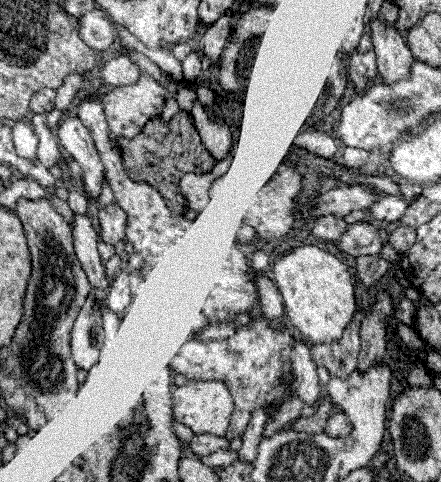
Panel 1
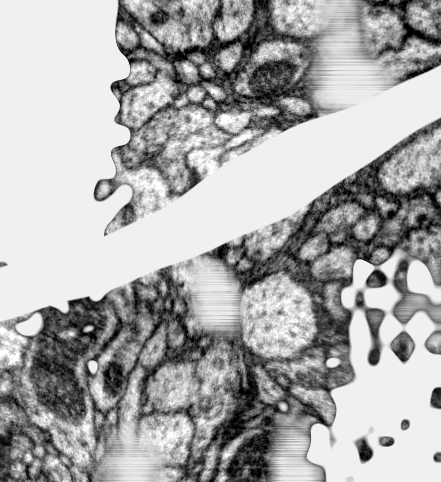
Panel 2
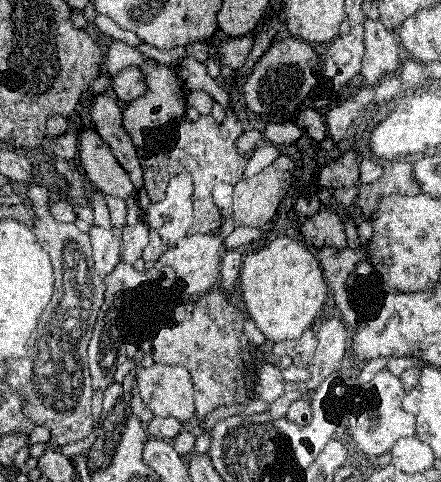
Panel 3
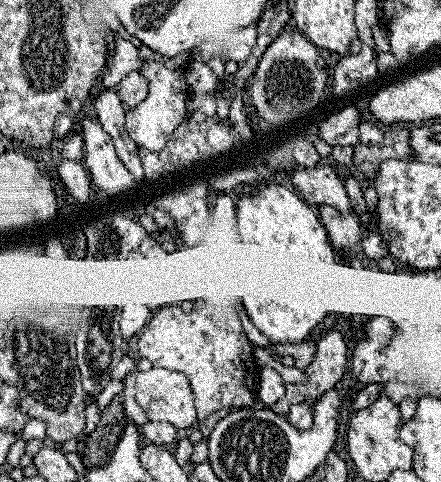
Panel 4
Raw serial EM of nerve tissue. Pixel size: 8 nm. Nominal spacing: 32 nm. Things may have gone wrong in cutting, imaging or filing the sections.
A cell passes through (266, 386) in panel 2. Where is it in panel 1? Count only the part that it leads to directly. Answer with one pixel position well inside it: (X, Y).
(306, 382)

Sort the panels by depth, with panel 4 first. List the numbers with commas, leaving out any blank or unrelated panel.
4, 3, 2, 1

